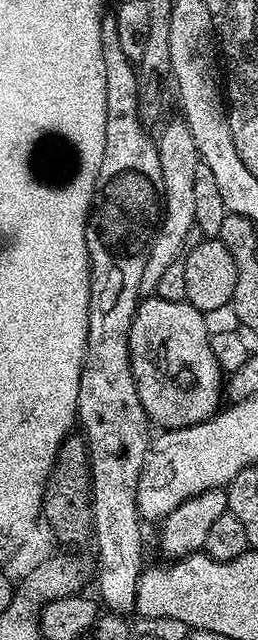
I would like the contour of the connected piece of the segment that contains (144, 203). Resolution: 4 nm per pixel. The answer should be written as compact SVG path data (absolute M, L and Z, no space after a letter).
M105 16L101 19L101 47L103 48L103 68L107 76L107 116L105 117L105 147L103 148L103 160L101 167L97 173L97 184L95 187L95 202L96 205L101 205L101 210L105 214L90 213L85 223L85 247L89 253L89 315L87 316L87 344L85 345L85 355L83 356L83 368L79 376L79 396L77 397L77 422L80 429L83 431L84 437L87 439L89 447L89 473L91 475L91 509L93 512L93 528L91 531L92 541L97 541L97 590L101 593L100 601L105 601L104 609L106 611L128 615L128 610L132 611L137 605L137 589L139 588L139 580L141 579L141 571L143 569L143 561L141 562L141 525L143 519L141 513L137 510L137 489L139 488L139 476L143 472L143 464L145 457L149 451L151 441L151 423L143 404L139 400L139 392L137 385L133 379L133 369L131 368L131 360L129 359L129 333L131 332L131 324L133 317L137 311L137 303L139 301L140 281L143 275L144 265L147 264L147 258L150 249L150 243L153 242L155 235L158 232L158 225L162 217L162 189L159 185L161 180L161 169L159 168L159 152L157 151L157 143L151 137L146 127L143 125L141 115L137 110L137 71L134 63L126 56L123 48L119 44L119 34L116 32L116 20L113 16Z

